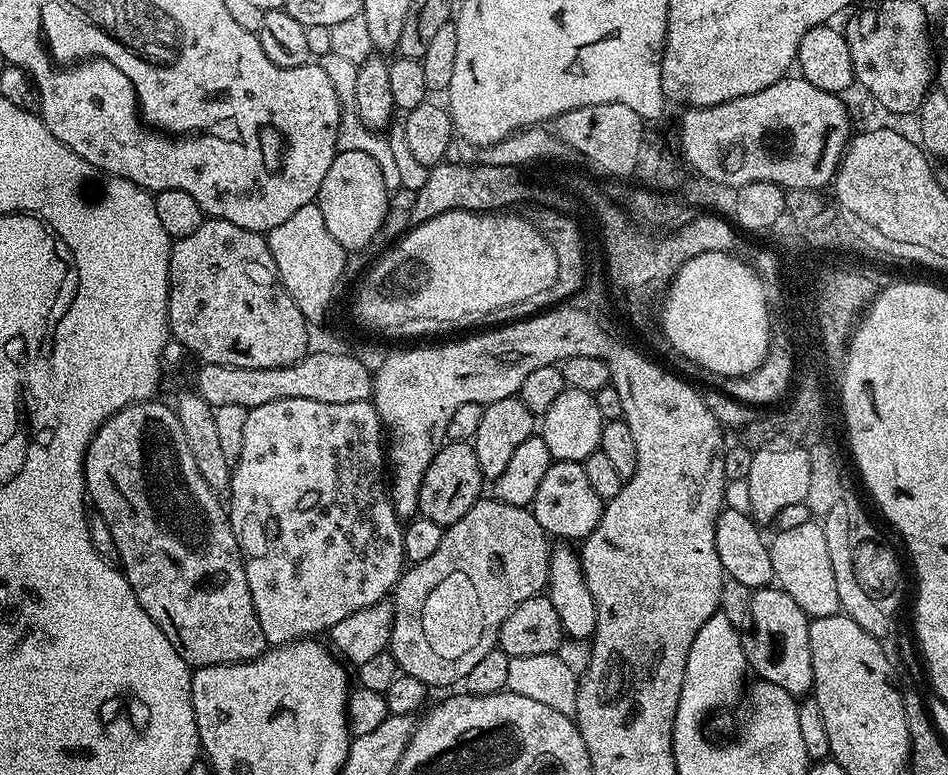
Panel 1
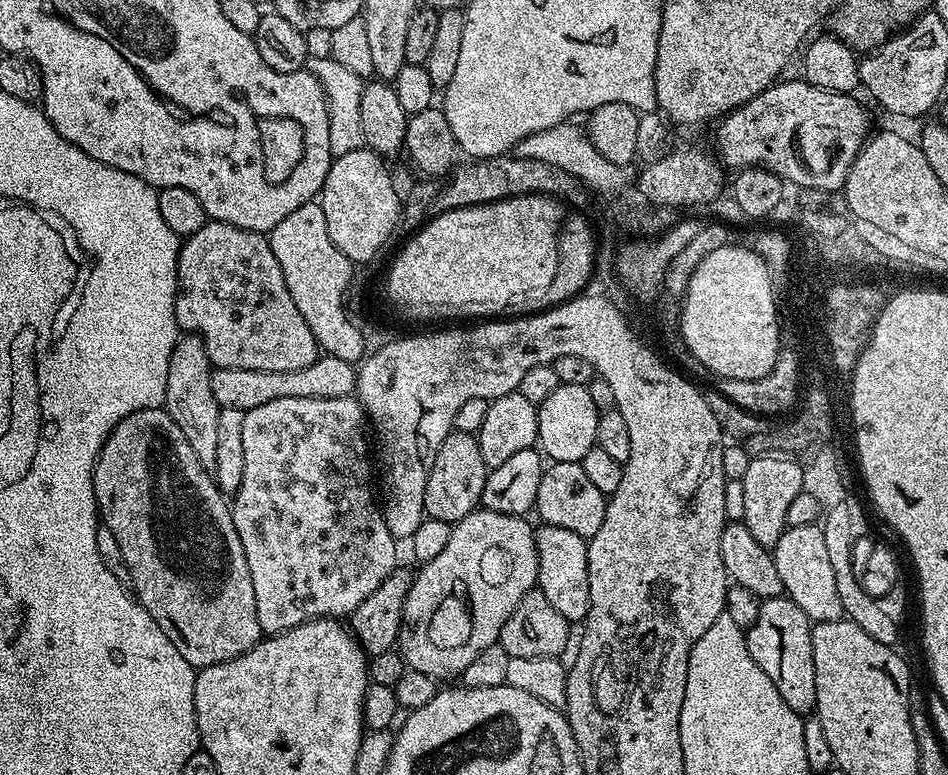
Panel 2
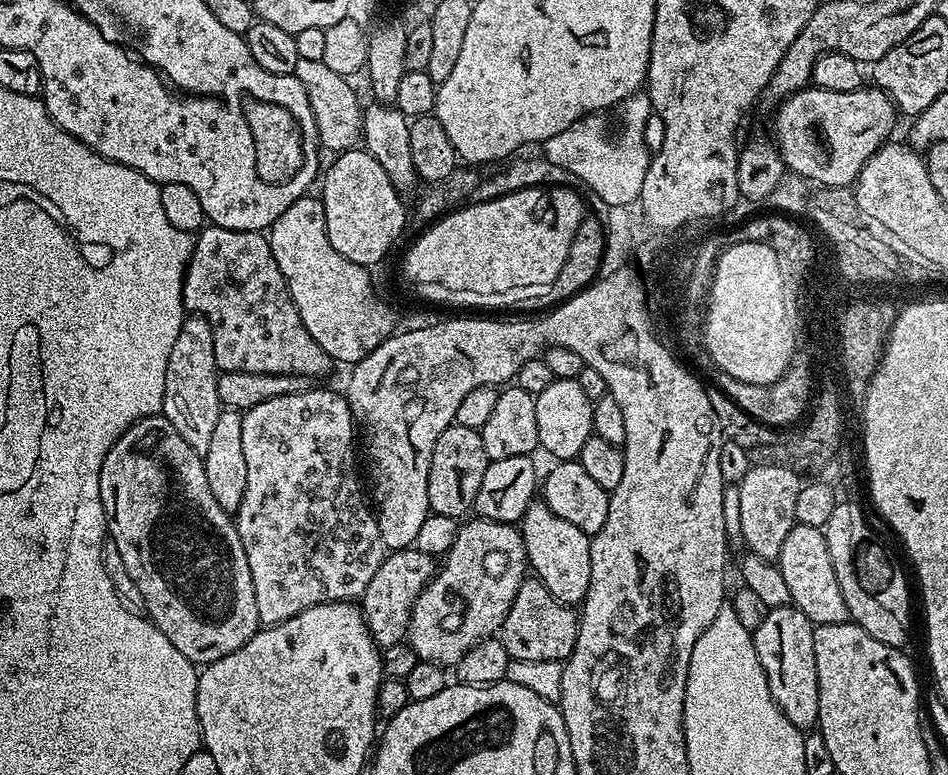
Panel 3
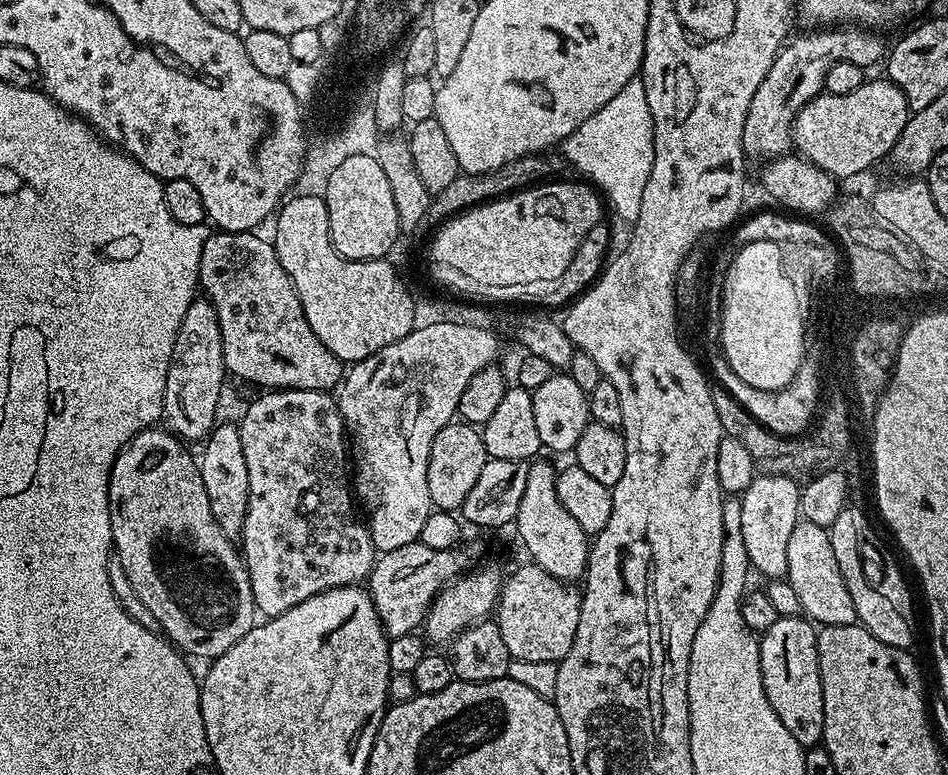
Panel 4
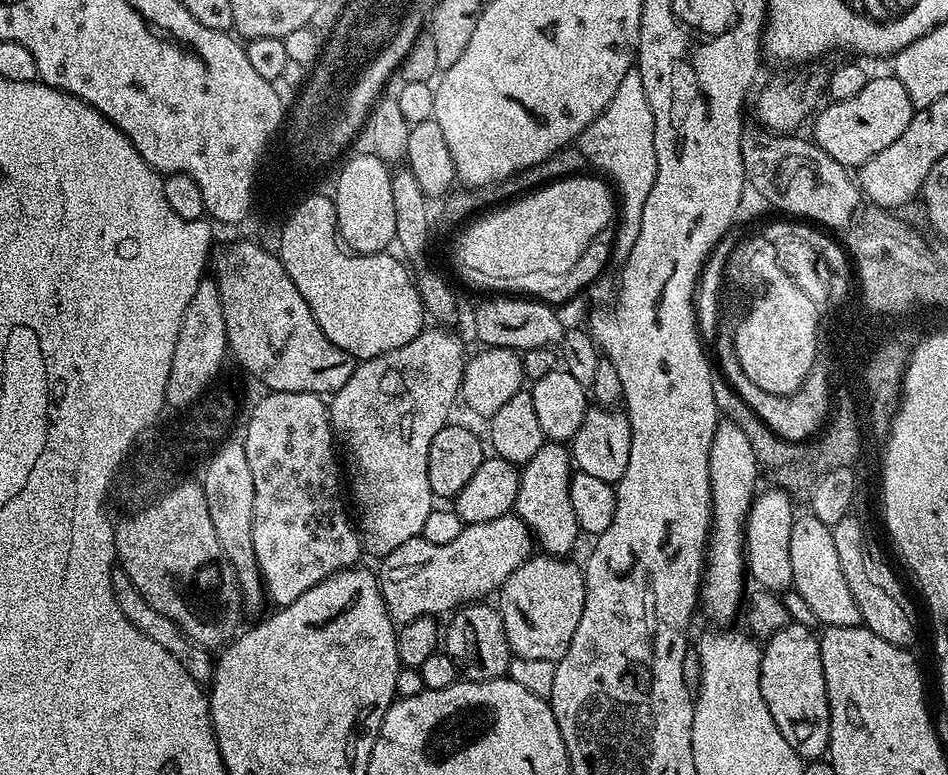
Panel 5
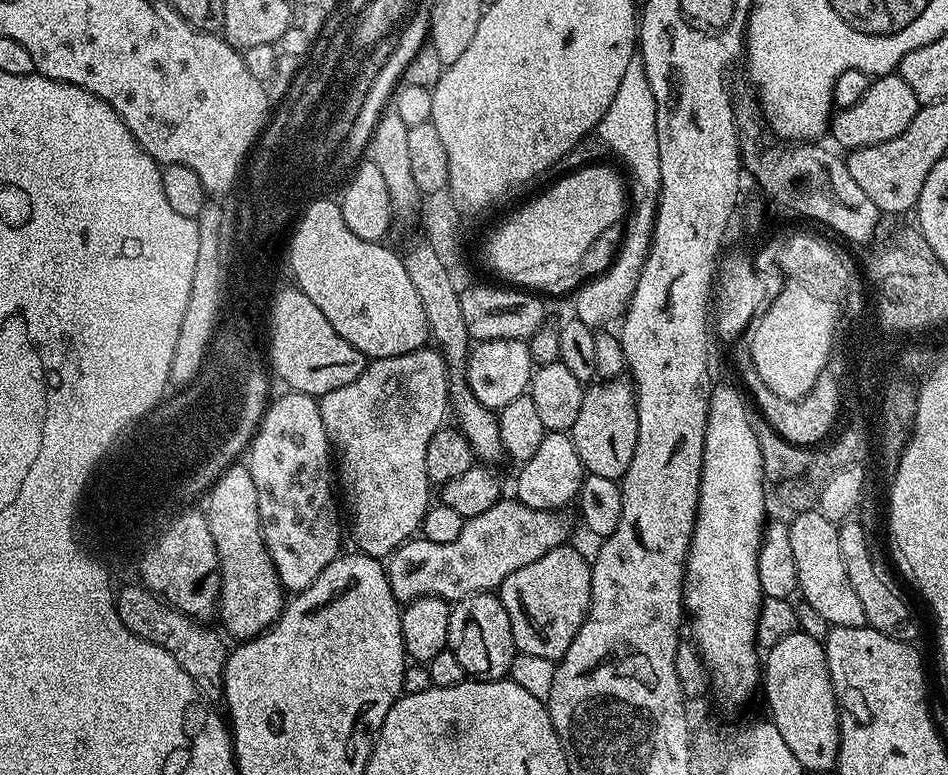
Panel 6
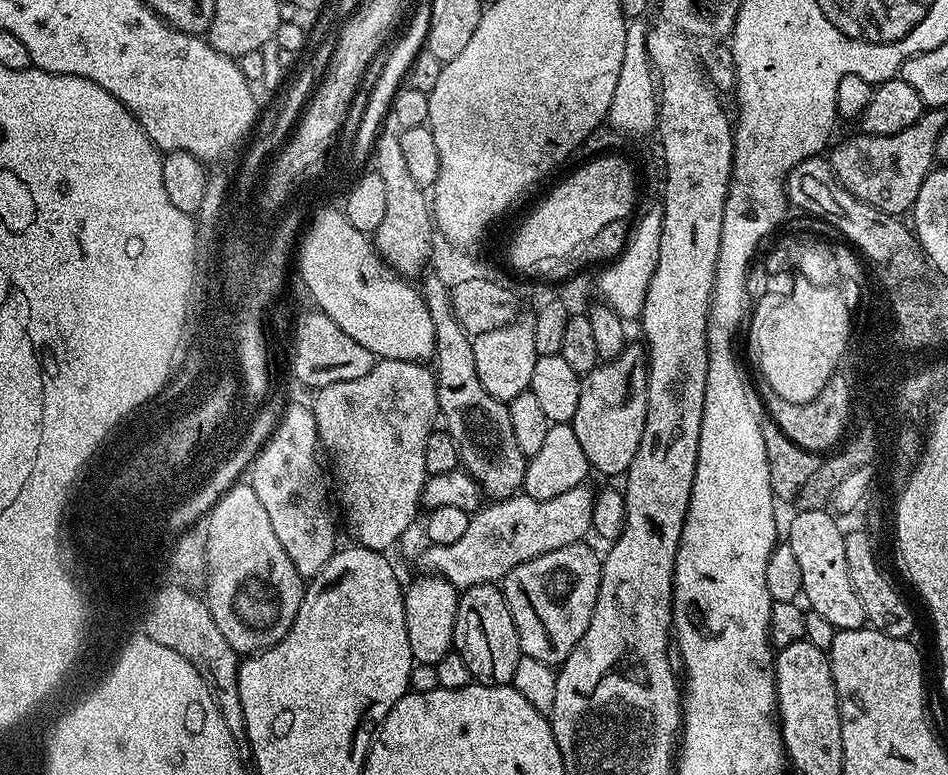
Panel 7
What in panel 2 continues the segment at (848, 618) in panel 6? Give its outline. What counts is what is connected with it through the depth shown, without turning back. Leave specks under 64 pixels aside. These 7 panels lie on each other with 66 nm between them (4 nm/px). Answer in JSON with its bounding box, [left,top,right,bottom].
[771,523,844,624]

